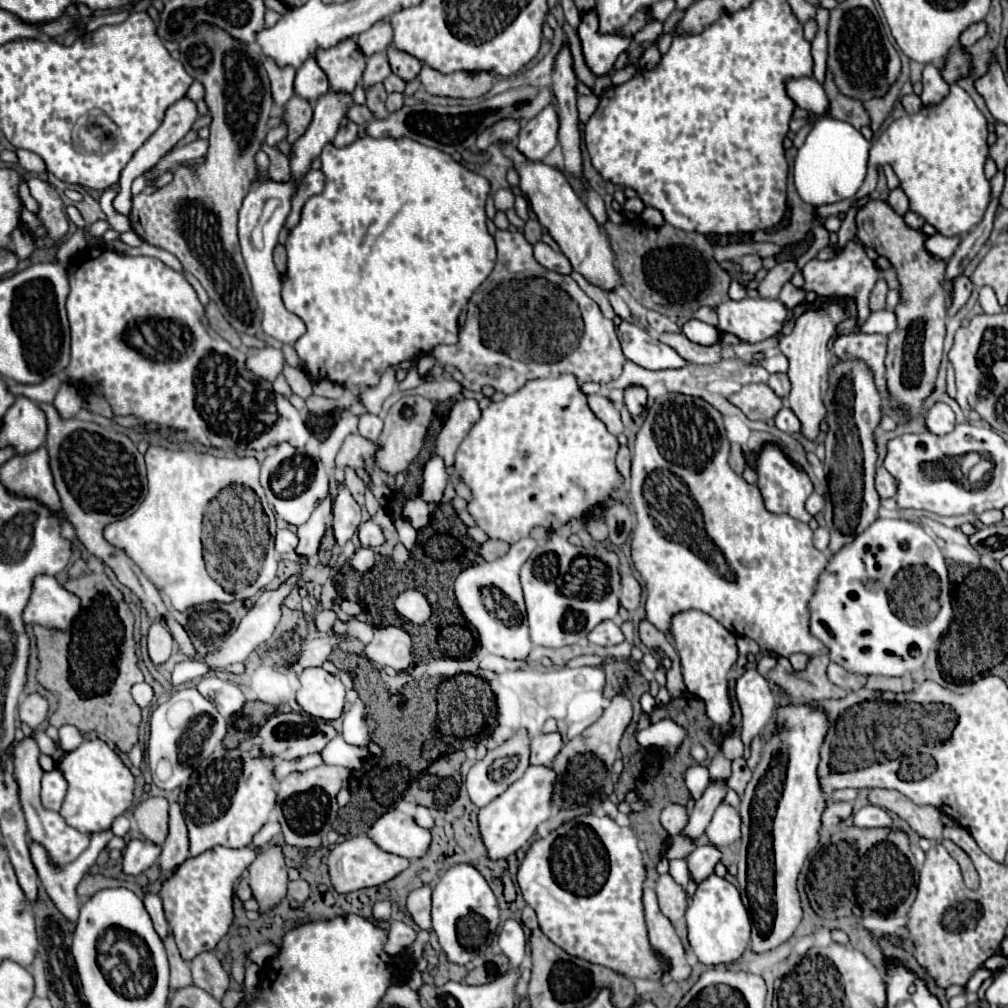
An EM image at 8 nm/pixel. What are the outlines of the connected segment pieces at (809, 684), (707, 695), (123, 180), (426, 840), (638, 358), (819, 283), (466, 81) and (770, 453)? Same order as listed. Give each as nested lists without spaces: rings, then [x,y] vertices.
[[[817,654],[809,658],[805,670],[793,670],[787,658],[779,658],[777,666],[767,674],[767,680],[783,686],[789,698],[795,700],[825,700],[825,698],[843,698],[847,692],[833,686],[821,668],[827,668],[827,654]]]
[[[685,610],[671,618],[671,638],[683,666],[683,680],[689,692],[697,694],[707,704],[707,716],[715,726],[731,720],[731,702],[727,694],[727,672],[737,662],[735,636],[715,618],[701,610]]]
[[[181,98],[179,102],[175,102],[175,104],[165,112],[165,118],[163,118],[161,126],[157,128],[157,132],[133,154],[133,158],[131,158],[131,160],[127,162],[127,166],[121,170],[121,176],[119,176],[119,192],[117,192],[115,200],[113,200],[113,207],[117,212],[121,212],[121,214],[125,214],[125,216],[131,212],[131,182],[133,182],[137,176],[145,174],[151,166],[155,166],[155,162],[157,162],[163,154],[167,154],[167,152],[191,130],[191,126],[193,126],[195,120],[197,120],[195,102],[191,102],[191,100],[187,100],[187,98]]]
[[[389,810],[369,830],[371,840],[385,852],[403,858],[423,858],[431,848],[431,832],[401,810]]]
[[[621,322],[621,326],[617,328],[617,334],[623,346],[625,358],[639,364],[641,368],[673,370],[673,368],[683,368],[687,364],[675,350],[659,342],[655,336],[651,336],[647,330],[643,330],[637,324]]]
[[[851,240],[847,242],[847,246],[833,258],[827,262],[821,260],[811,260],[805,264],[805,268],[801,270],[805,284],[803,284],[803,292],[815,292],[817,296],[821,296],[823,300],[853,300],[857,306],[857,326],[863,326],[871,314],[869,310],[869,294],[877,282],[877,266],[873,264],[873,260],[869,260],[869,256],[865,254],[863,244]]]
[[[423,66],[419,72],[419,82],[433,96],[449,96],[449,98],[481,98],[493,86],[493,76],[487,72],[467,74],[439,74],[429,66]]]
[[[767,444],[761,454],[759,454],[759,460],[757,460],[757,476],[759,476],[759,490],[763,494],[763,500],[765,500],[765,508],[773,514],[789,514],[797,520],[803,520],[803,522],[809,522],[811,516],[807,514],[805,510],[805,500],[809,498],[809,494],[813,492],[813,484],[809,480],[809,476],[797,468],[785,454],[779,446],[775,444]]]

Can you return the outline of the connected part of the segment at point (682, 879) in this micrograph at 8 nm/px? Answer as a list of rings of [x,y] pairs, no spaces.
[[[677,858],[669,862],[669,874],[673,876],[673,880],[681,886],[687,886],[689,882],[689,866],[687,866],[687,858]]]

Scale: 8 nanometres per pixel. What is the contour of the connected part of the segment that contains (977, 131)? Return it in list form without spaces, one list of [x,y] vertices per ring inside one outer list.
[[[951,84],[949,94],[939,104],[923,106],[913,116],[903,114],[889,122],[873,140],[869,158],[891,164],[909,198],[911,212],[925,218],[939,234],[963,238],[983,220],[991,202],[991,184],[983,172],[989,158],[987,134],[983,112],[963,88]]]

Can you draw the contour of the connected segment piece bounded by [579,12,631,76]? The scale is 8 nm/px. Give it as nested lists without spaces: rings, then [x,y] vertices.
[[[587,12],[581,16],[579,38],[581,38],[585,62],[595,76],[611,74],[617,56],[629,50],[631,46],[631,38],[599,32],[599,20],[595,12]]]

